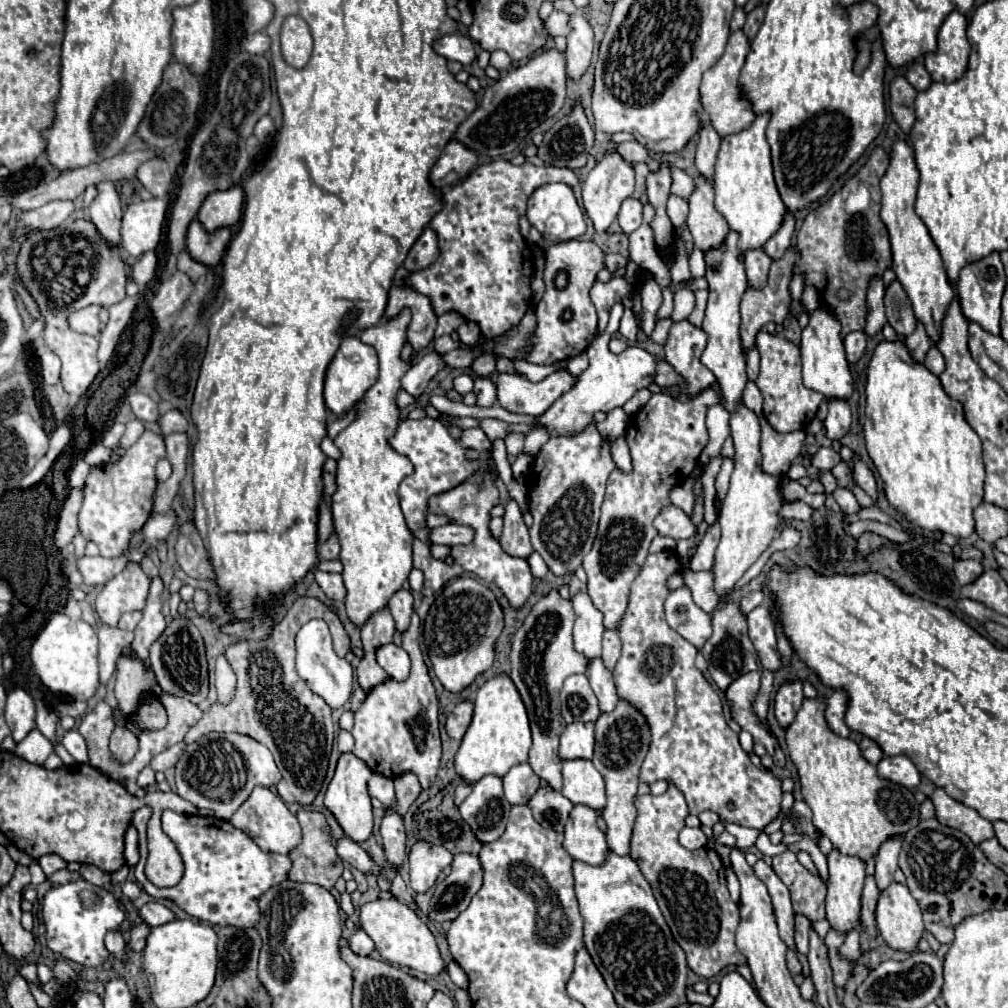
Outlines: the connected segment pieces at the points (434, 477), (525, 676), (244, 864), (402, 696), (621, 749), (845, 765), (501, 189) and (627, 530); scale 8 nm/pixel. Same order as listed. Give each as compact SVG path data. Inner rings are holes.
M405 419L397 425L395 435L389 439L389 445L411 459L413 463L413 475L405 477L399 485L399 503L407 521L407 527L411 531L423 529L427 527L427 505L429 505L429 497L445 493L455 489L459 483L469 481L475 473L489 473L489 471L497 471L497 465L493 459L469 459L467 451L491 451L491 441L487 439L487 435L483 433L481 427L473 427L473 429L463 429L459 437L453 437L449 433L449 429L437 421L437 419L421 419L421 421L411 421Z
M557 591L541 597L539 603L529 611L527 619L513 635L511 643L511 681L515 683L533 733L533 745L529 751L529 765L551 789L561 791L561 759L559 759L559 735L565 731L563 715L559 709L559 693L565 677L585 673L587 659L573 649L573 607Z
M141 807L133 815L133 825L139 831L139 853L141 859L135 865L135 881L143 887L143 891L153 899L169 899L187 915L193 915L201 921L221 927L255 927L259 921L259 897L287 879L291 869L291 859L287 855L263 853L243 831L233 827L229 821L221 821L217 817L199 817L199 815L181 815L171 809L161 813L161 823L165 835L175 843L177 851L183 857L185 873L183 879L169 889L159 889L153 883L147 883L143 873L143 865L147 859L147 843L145 829L151 819L151 807Z
M413 612L411 627L403 633L403 649L411 659L411 675L407 681L387 679L377 685L361 709L355 713L355 727L351 735L355 737L353 755L367 763L373 773L395 779L405 773L415 773L421 789L429 789L441 759L441 738L439 731L439 704L436 689L431 683L429 669L423 661L423 653L419 647L421 621L419 615Z
M619 701L615 711L603 713L595 723L595 755L593 765L605 779L607 789L607 807L603 809L603 819L607 823L607 845L617 855L629 855L629 841L635 821L635 805L633 799L637 795L639 785L639 769L647 755L651 743L651 731L645 717L625 701Z
M805 699L795 721L787 729L787 749L789 757L797 767L799 781L801 781L801 793L805 803L813 811L813 825L821 831L821 835L829 837L833 847L841 855L851 855L859 857L865 863L873 859L887 839L895 835L905 835L911 827L917 827L921 823L919 817L919 803L915 801L913 793L897 783L891 783L887 779L881 779L875 771L875 765L867 763L857 747L855 741L851 739L841 739L835 735L825 721L825 703L821 699Z
M497 159L491 163L485 163L471 171L461 183L449 187L443 195L443 209L429 221L429 227L435 231L439 241L439 259L417 273L409 273L403 281L397 285L405 285L425 297L431 299L435 315L443 315L449 311L455 311L465 317L465 321L473 321L479 325L483 337L499 337L503 331L509 331L519 323L519 319L525 315L529 301L531 301L531 275L533 275L533 253L529 243L519 233L519 217L525 215L527 199L529 195L545 183L565 183L569 187L577 185L579 179L571 169L559 169L559 167L547 167L547 165L513 165L511 161Z
M711 387L687 403L663 393L655 393L651 395L649 403L631 417L625 439L633 457L633 471L621 473L615 469L609 475L597 539L593 549L583 559L583 569L589 577L589 595L595 607L603 613L605 629L617 629L617 623L627 609L631 583L639 575L641 565L647 559L649 545L657 535L653 519L671 503L671 487L683 483L695 471L697 459L709 443L709 433L705 427L707 409L719 401L719 393Z

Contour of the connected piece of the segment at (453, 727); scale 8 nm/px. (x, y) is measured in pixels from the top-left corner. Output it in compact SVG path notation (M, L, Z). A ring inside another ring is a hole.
M463 701L459 703L449 715L447 715L447 723L445 723L445 729L447 729L447 735L451 739L461 739L471 723L471 715L473 715L473 703L471 701Z

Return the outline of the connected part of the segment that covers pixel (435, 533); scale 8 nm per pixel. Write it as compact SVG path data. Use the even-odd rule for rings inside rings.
M449 523L437 529L431 529L431 541L439 543L439 545L467 545L473 539L473 529L467 525L457 525L457 523Z

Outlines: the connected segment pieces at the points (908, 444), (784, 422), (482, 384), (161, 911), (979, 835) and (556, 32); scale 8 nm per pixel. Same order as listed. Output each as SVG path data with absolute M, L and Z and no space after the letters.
M883 341L873 353L867 369L867 409L863 433L867 453L885 485L885 497L889 505L893 505L901 515L901 519L913 523L915 531L949 533L959 539L969 537L975 531L973 511L983 501L985 481L979 435L975 435L975 431L965 421L961 403L953 401L943 391L937 375L911 359L903 341Z
M759 331L757 349L761 355L761 371L759 371L759 377L755 383L763 395L765 419L779 433L791 433L791 431L805 429L811 423L811 419L815 417L817 407L823 401L823 395L803 387L799 347L787 339L777 337L777 335L769 335L765 331Z
M475 379L475 389L473 389L477 401L475 405L477 407L491 407L495 401L497 401L497 391L495 391L495 385L491 383L491 379Z
M149 901L139 909L139 917L143 919L143 923L147 923L149 927L157 927L163 923L169 923L175 919L175 915L161 903L157 901Z
M935 789L931 801L937 809L939 823L963 831L975 845L993 837L991 821L983 819L975 809L951 799L943 789Z
M553 11L545 21L543 21L543 29L547 35L551 37L565 37L569 33L569 15L563 11Z

